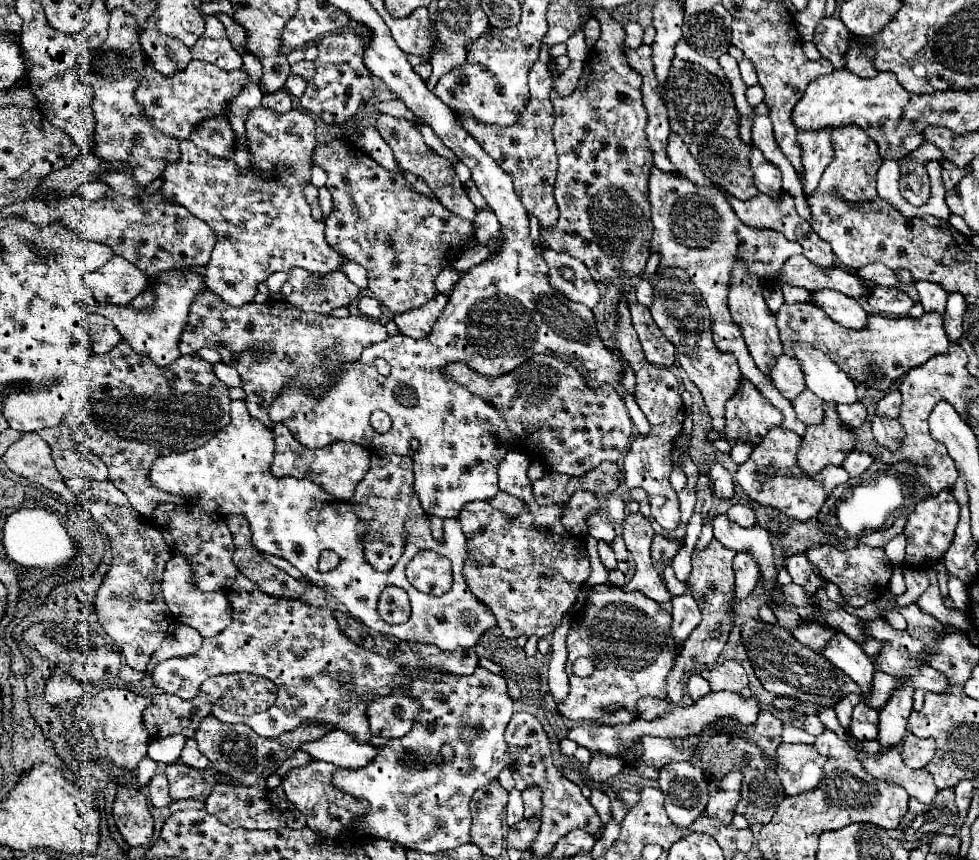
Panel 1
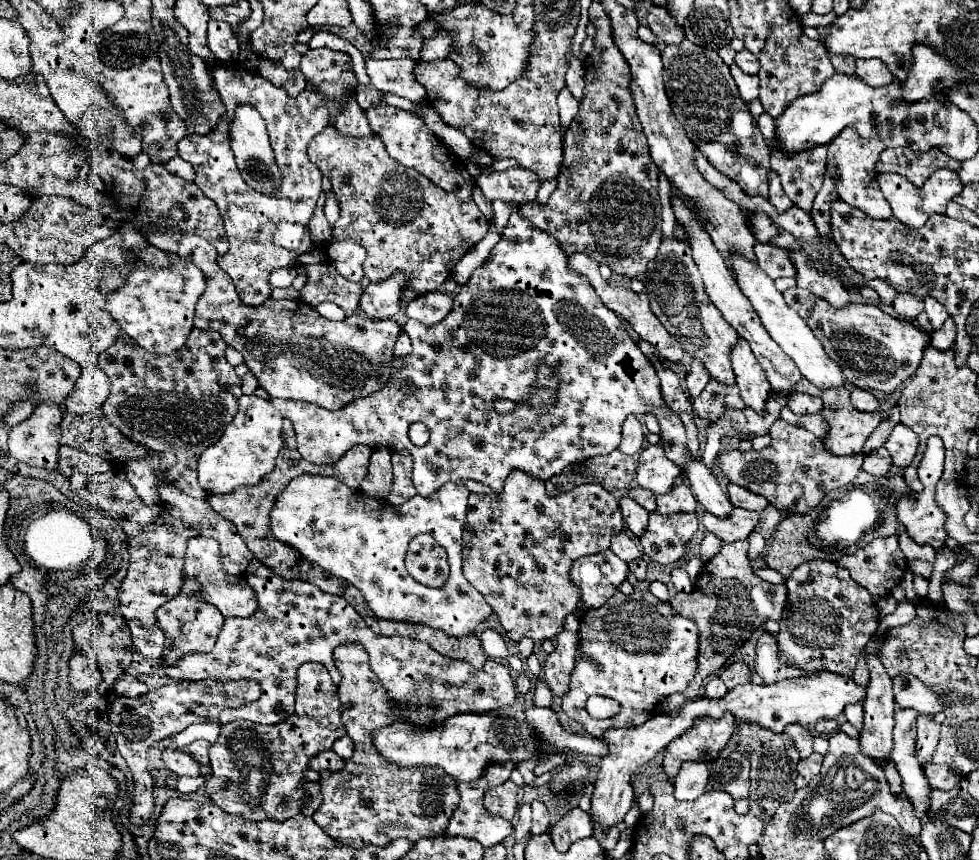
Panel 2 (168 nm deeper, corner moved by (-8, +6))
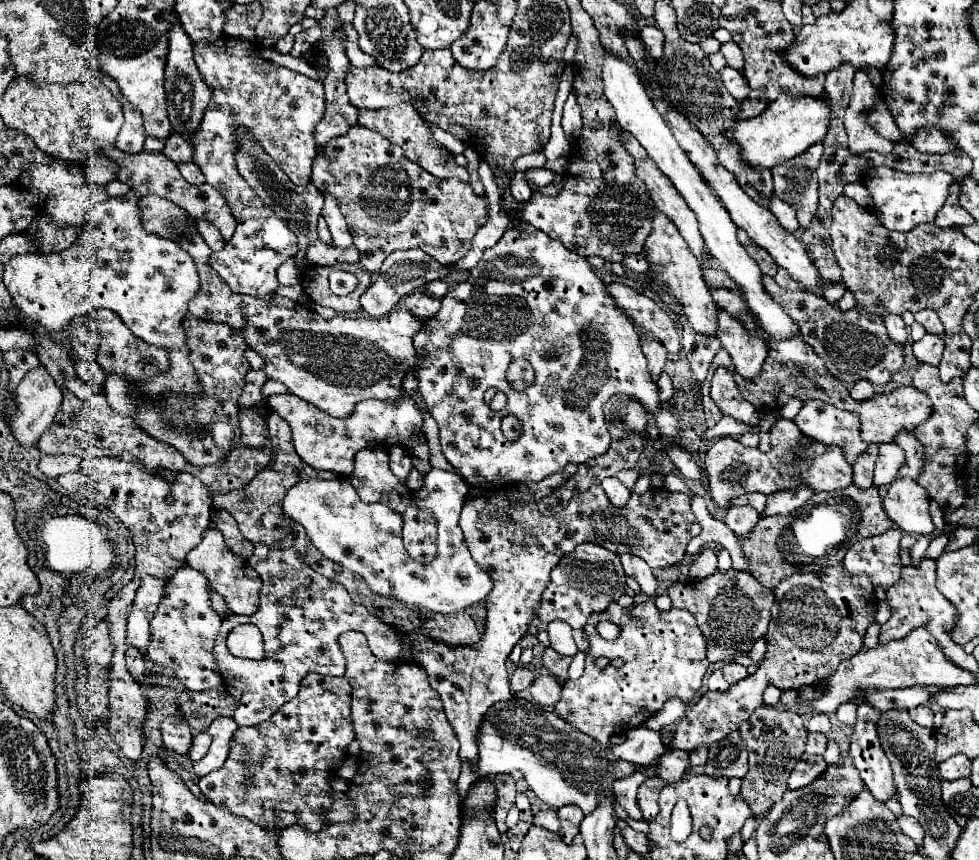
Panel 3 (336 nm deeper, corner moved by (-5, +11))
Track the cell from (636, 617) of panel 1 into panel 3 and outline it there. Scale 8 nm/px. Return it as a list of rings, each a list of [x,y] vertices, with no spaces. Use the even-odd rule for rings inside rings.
[[[652,600],[636,604],[632,610],[624,610],[620,604],[612,604],[606,612],[590,616],[584,632],[590,640],[590,652],[586,654],[586,670],[578,680],[566,680],[562,696],[554,704],[554,710],[580,732],[588,734],[600,744],[608,744],[612,734],[642,726],[650,716],[662,710],[670,698],[692,702],[694,694],[702,686],[702,678],[708,670],[706,640],[688,610],[658,612]],[[598,620],[610,620],[622,628],[618,640],[604,640],[596,632]],[[596,658],[624,658],[624,666],[596,668]]]

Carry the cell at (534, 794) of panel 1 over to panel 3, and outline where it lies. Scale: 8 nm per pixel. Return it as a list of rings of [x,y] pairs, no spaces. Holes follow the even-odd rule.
[[[548,808],[548,810],[540,810],[536,816],[534,816],[534,824],[536,826],[542,826],[550,832],[558,832],[560,830],[560,818],[556,814],[556,810]]]

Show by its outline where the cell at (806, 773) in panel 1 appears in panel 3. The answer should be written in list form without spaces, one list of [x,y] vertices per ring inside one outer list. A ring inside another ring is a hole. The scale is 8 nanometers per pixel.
[[[804,754],[788,778],[788,790],[798,790],[808,784],[812,784],[816,778],[820,778],[826,772],[826,762],[822,756],[810,756]]]

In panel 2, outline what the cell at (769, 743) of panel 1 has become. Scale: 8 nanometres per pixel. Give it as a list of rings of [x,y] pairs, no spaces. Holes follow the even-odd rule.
[[[793,723],[793,725],[787,725],[783,733],[789,735],[789,737],[793,737],[795,749],[799,751],[801,757],[809,757],[813,753],[813,747],[811,747],[813,745],[813,737],[811,737],[811,733],[805,727]]]

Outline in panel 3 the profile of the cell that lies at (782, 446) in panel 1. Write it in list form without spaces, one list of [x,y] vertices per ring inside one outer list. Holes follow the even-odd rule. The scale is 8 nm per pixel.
[[[780,418],[774,423],[769,434],[771,448],[768,454],[760,452],[758,448],[746,448],[730,436],[720,438],[708,448],[708,452],[704,454],[704,472],[716,508],[724,508],[724,504],[730,504],[730,500],[750,492],[772,494],[778,490],[794,490],[800,484],[808,484],[814,488],[814,492],[822,492],[838,490],[852,484],[852,466],[846,464],[842,452],[838,452],[838,448],[834,446],[818,442],[810,444],[810,448],[804,450],[800,444],[802,436],[798,434],[796,424],[792,420]]]

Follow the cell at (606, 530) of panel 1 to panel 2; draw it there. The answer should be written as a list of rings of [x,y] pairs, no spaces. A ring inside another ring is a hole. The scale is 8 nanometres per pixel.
[[[625,531],[613,533],[613,537],[611,537],[611,551],[613,551],[619,559],[623,559],[623,561],[627,561],[627,563],[641,557],[635,541],[633,541]]]

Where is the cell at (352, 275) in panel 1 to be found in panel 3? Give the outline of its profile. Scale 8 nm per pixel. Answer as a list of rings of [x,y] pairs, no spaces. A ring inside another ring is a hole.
[[[322,192],[324,196],[324,208],[322,208],[322,216],[330,228],[330,234],[332,234],[332,240],[334,240],[334,246],[350,246],[352,244],[352,236],[348,232],[348,226],[346,226],[346,220],[338,208],[338,202],[336,198],[330,194],[330,192]]]

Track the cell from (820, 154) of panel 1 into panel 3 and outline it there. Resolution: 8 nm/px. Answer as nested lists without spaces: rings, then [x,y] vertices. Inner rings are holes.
[[[822,142],[810,146],[802,156],[794,156],[786,164],[772,168],[774,194],[788,202],[796,214],[800,228],[808,228],[818,208],[818,178],[816,168],[820,164],[824,146]]]

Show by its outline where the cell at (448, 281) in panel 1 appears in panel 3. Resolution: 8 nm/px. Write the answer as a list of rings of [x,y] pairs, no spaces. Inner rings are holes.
[[[438,280],[438,282],[430,282],[424,286],[426,294],[434,296],[434,298],[442,298],[446,292],[448,292],[448,284],[444,280]]]

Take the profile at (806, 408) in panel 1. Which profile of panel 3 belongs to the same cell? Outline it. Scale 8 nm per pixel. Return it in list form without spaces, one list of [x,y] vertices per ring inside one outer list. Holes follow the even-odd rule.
[[[794,398],[794,400],[790,400],[782,410],[780,410],[780,414],[782,414],[782,418],[786,418],[786,420],[794,420],[794,416],[798,414],[798,410],[802,408],[802,400],[798,400],[798,398]]]

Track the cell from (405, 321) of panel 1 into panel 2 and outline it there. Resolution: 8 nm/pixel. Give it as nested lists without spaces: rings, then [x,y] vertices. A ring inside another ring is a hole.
[[[437,291],[437,293],[429,293],[425,297],[415,297],[407,305],[405,313],[407,313],[407,317],[417,319],[419,323],[431,327],[431,325],[439,323],[449,313],[451,305],[453,305],[453,299],[447,293]]]

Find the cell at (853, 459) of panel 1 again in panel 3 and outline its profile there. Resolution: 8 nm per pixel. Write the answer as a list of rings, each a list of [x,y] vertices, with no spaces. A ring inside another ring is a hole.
[[[880,444],[874,472],[874,484],[886,486],[898,478],[898,470],[904,464],[904,450],[898,444]]]

